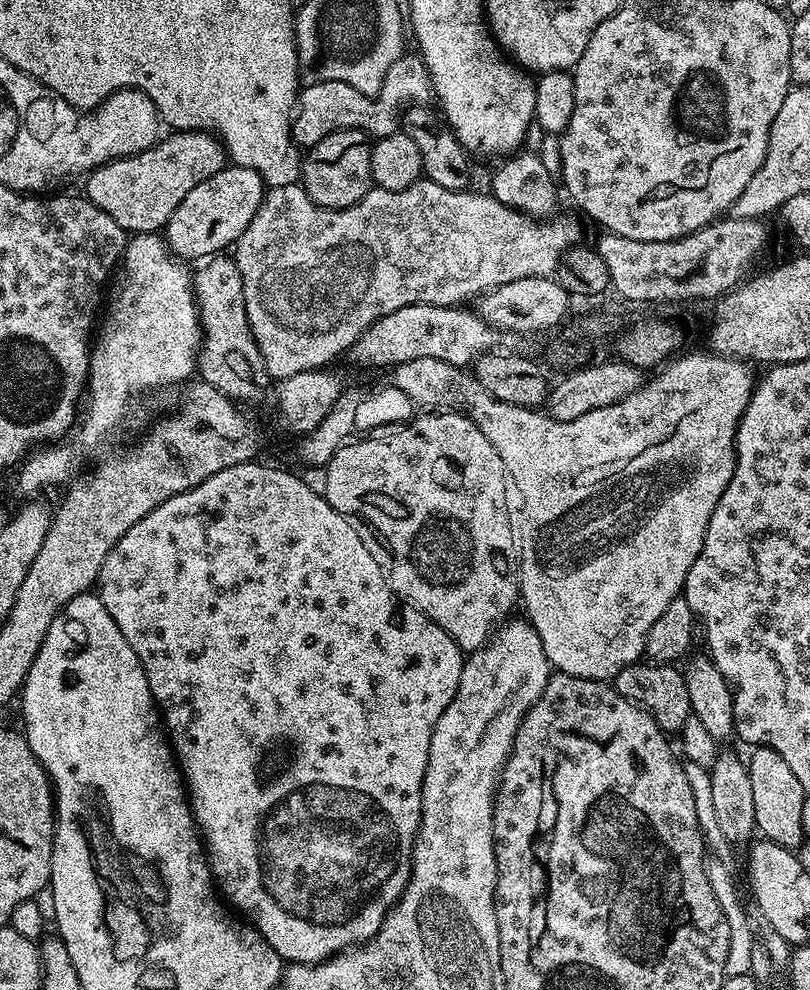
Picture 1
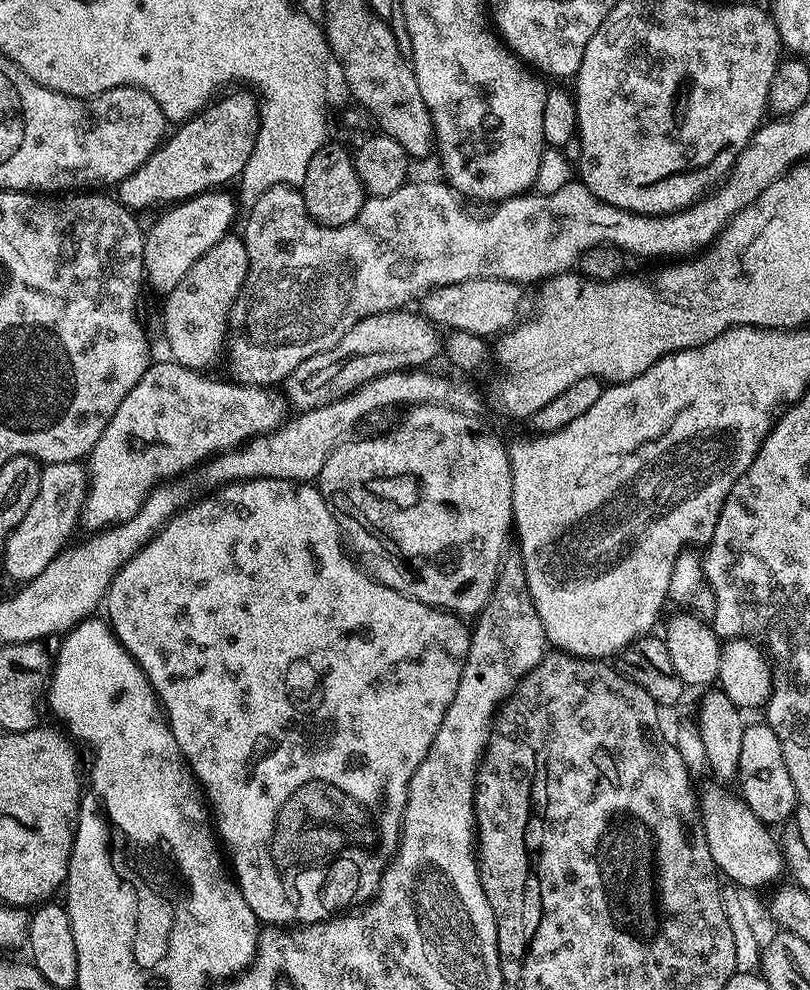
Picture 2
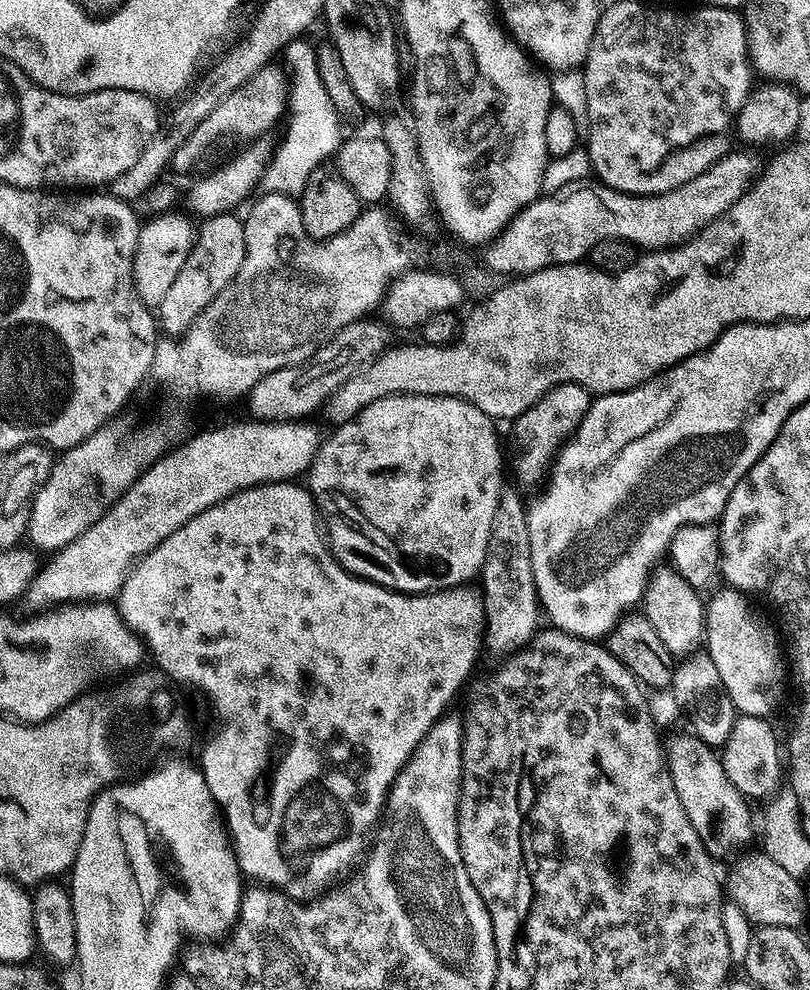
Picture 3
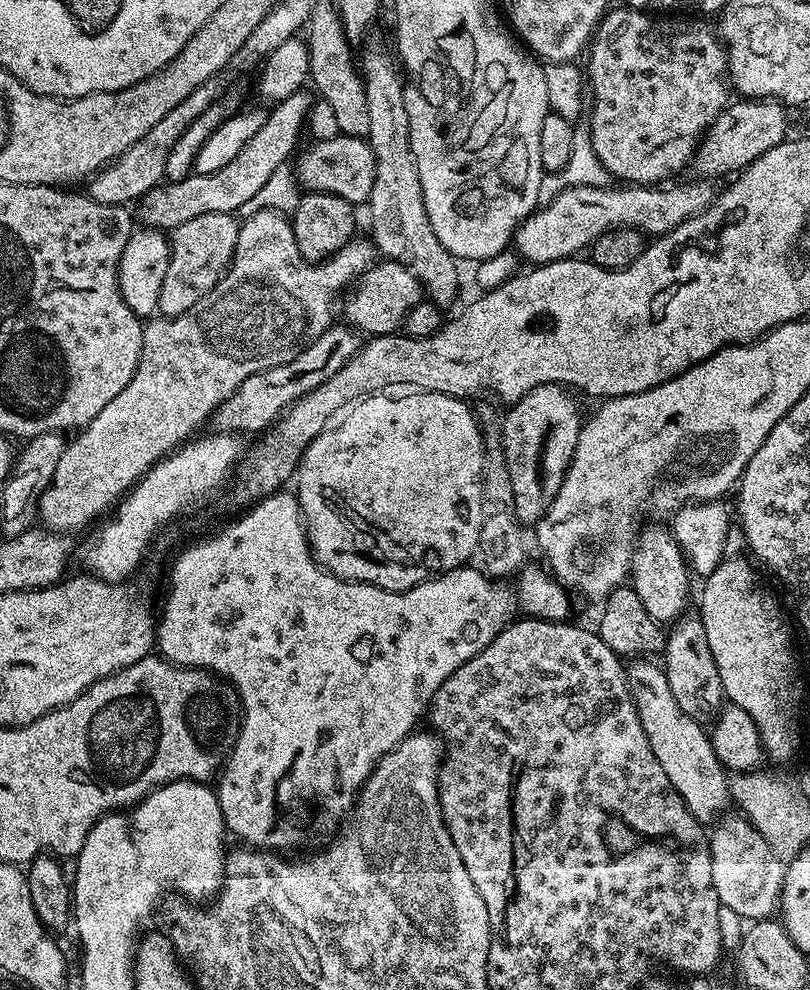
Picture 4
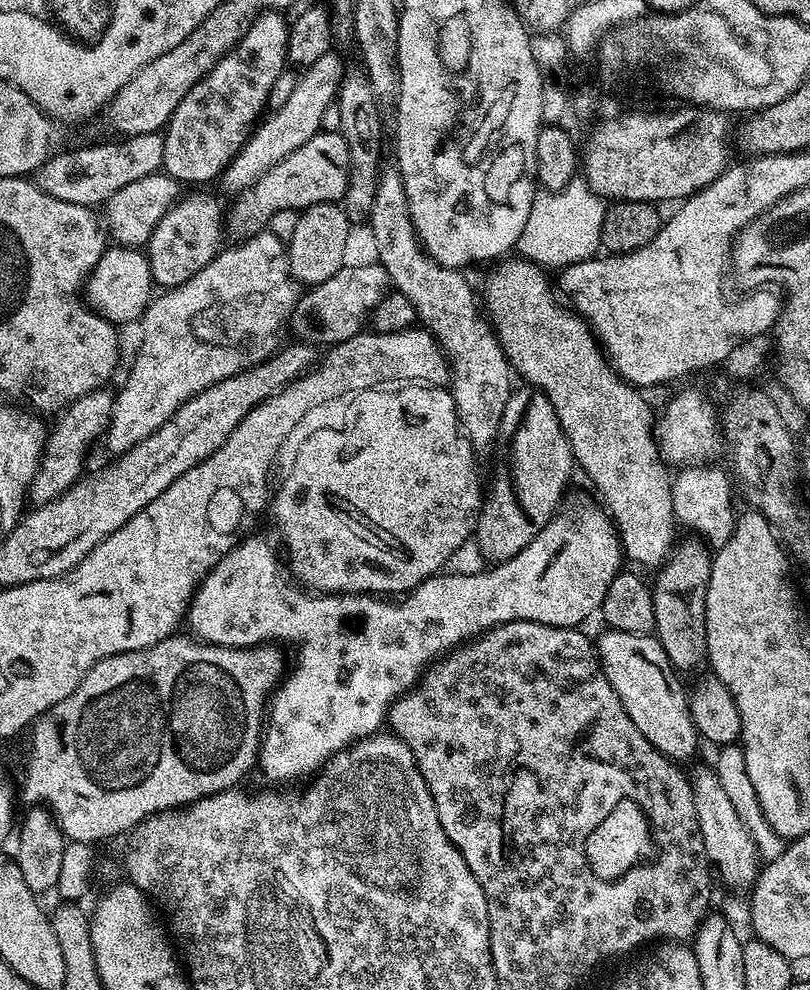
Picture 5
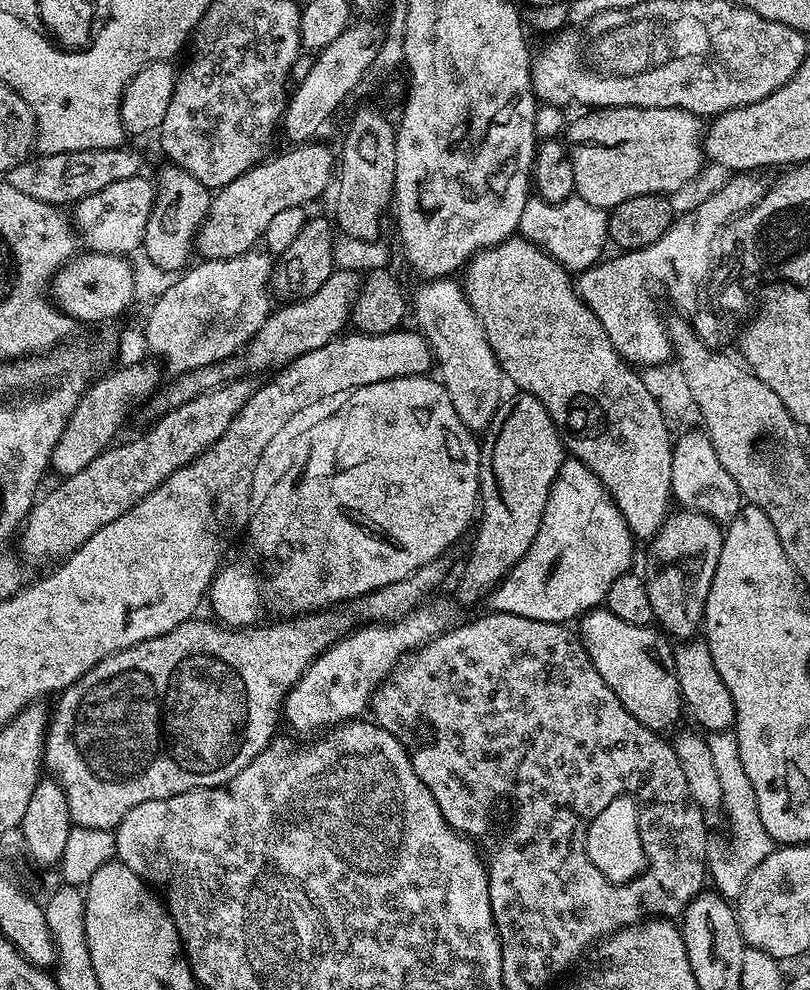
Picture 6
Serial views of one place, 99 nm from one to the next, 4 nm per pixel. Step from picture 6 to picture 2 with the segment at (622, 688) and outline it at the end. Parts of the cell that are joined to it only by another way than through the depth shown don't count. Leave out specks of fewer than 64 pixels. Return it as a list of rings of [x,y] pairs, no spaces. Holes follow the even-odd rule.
[[[713,787],[713,792],[708,792],[699,801],[698,807],[700,815],[704,821],[704,833],[706,834],[706,846],[710,846],[710,858],[714,858],[717,869],[725,877],[728,876],[737,889],[744,888],[764,888],[767,884],[772,884],[780,875],[785,875],[786,867],[784,854],[782,851],[781,841],[778,842],[772,837],[773,829],[767,824],[763,824],[756,815],[754,810],[739,795],[731,796],[728,790],[723,787]]]

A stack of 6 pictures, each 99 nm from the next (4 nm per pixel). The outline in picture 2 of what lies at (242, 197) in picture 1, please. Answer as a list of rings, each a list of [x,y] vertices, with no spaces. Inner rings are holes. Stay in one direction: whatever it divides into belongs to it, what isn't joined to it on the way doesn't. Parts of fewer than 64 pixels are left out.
[[[213,190],[173,204],[160,214],[144,238],[144,275],[148,284],[152,283],[161,294],[167,294],[186,278],[186,270],[190,270],[210,246],[233,231],[236,204],[228,190]]]

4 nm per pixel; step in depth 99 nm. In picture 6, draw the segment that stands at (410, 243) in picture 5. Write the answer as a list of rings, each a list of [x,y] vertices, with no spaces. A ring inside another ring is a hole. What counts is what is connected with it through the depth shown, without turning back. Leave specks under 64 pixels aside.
[[[456,278],[425,279],[417,286],[416,293],[411,293],[410,308],[413,313],[416,311],[419,331],[432,348],[438,372],[440,368],[438,379],[446,394],[450,394],[450,402],[454,402],[454,410],[458,410],[458,418],[462,418],[473,434],[487,433],[492,427],[494,414],[500,408],[502,373],[494,350],[490,350],[486,330],[482,330],[478,314],[474,314],[464,296],[461,281]]]

